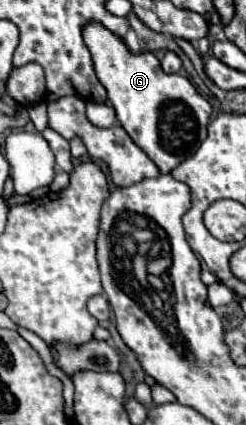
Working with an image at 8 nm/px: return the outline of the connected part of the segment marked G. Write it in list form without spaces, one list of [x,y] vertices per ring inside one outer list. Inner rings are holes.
[[[90,22],[84,28],[84,42],[90,48],[98,80],[108,90],[108,100],[128,136],[156,162],[162,174],[172,172],[184,158],[196,152],[206,138],[212,106],[196,92],[186,76],[166,74],[152,52],[132,54],[126,44],[104,26]]]

